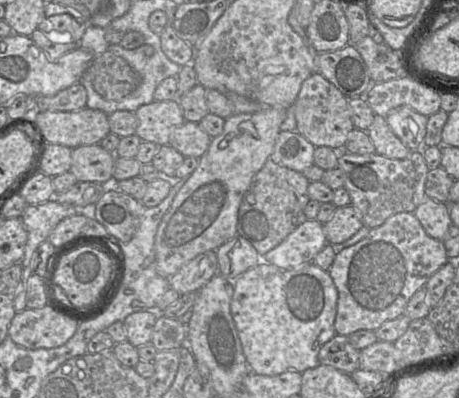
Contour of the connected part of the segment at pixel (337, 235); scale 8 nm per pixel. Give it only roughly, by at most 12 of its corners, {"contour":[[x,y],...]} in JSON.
{"contour":[[352,205],[336,208],[323,231],[330,245],[364,226]]}

